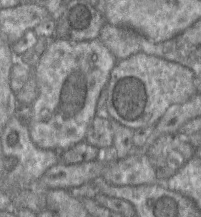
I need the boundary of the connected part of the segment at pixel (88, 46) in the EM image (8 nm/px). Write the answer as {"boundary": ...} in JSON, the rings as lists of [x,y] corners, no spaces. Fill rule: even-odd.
{"boundary":[[[54,38],[41,54],[33,72],[38,96],[31,105],[32,117],[28,129],[37,147],[62,152],[85,140],[88,126],[97,115],[100,93],[107,86],[117,61],[100,38],[81,42]]]}

